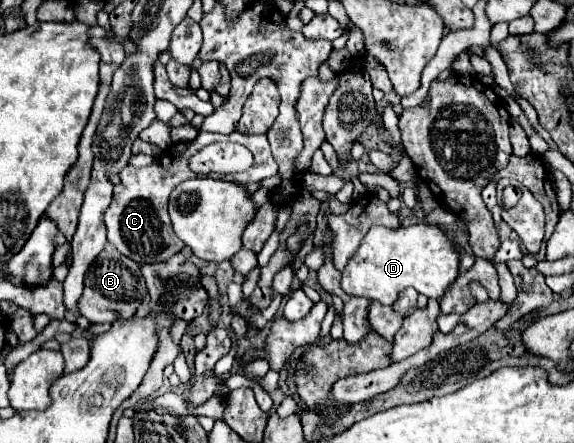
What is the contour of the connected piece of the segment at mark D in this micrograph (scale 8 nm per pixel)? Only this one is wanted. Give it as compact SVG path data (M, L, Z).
M417 223L399 229L377 225L367 231L359 249L345 265L341 287L349 295L375 299L383 305L393 305L397 295L407 287L413 287L421 295L439 301L459 275L459 259L461 255L457 253L455 243L437 225Z

